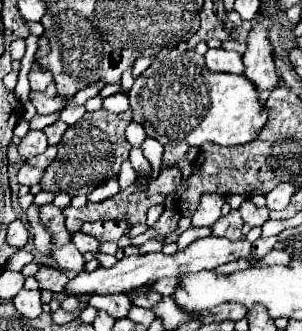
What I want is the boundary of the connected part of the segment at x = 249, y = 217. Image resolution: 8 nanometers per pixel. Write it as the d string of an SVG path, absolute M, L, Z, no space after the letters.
M245 200L245 202L239 206L239 212L241 212L243 222L249 224L251 228L255 228L255 226L263 226L263 222L269 218L269 210L267 210L267 206L257 208L257 206L251 204L249 200Z

